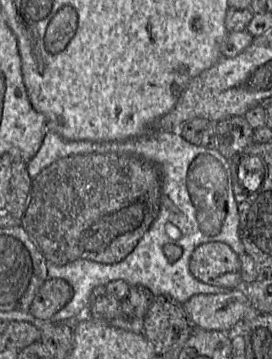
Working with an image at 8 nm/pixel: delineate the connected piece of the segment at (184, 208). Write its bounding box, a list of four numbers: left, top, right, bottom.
[27,130,246,327]

